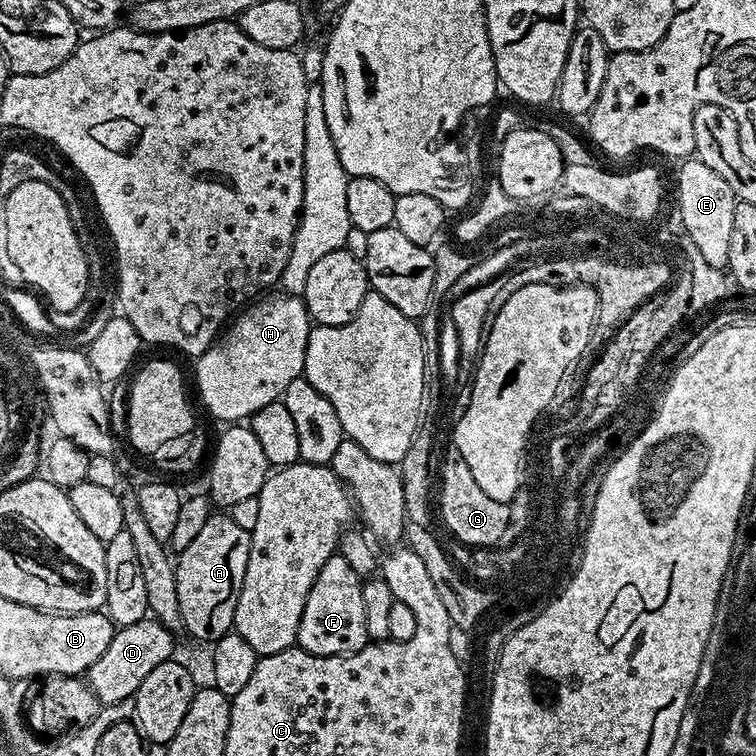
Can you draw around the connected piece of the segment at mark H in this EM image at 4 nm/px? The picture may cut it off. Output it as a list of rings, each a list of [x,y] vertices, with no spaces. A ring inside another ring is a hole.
[[[283,290],[277,293],[277,296],[265,295],[257,299],[239,317],[241,320],[237,319],[227,329],[228,336],[227,332],[221,335],[212,347],[204,351],[195,361],[196,384],[200,387],[200,400],[218,419],[228,420],[224,422],[247,421],[258,410],[262,410],[262,406],[277,403],[283,397],[286,386],[290,386],[290,382],[301,379],[310,331],[308,307],[299,296],[290,296]]]

